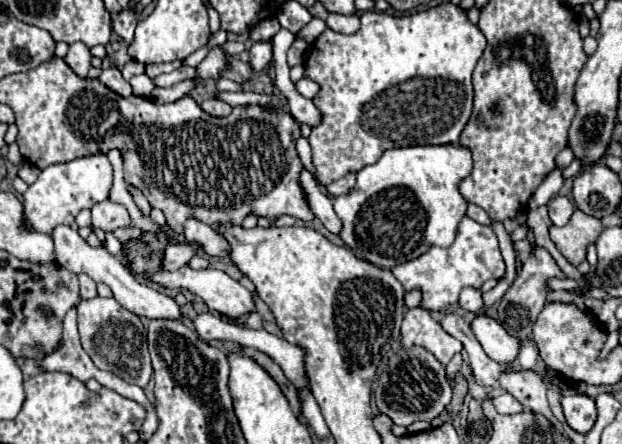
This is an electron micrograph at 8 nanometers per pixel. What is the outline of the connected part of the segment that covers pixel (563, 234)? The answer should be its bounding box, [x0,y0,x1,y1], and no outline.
[549,209,603,267]

